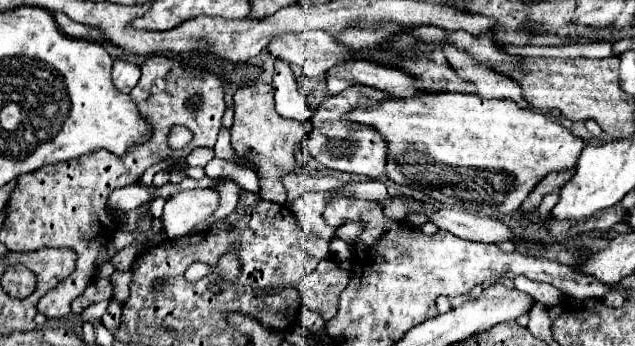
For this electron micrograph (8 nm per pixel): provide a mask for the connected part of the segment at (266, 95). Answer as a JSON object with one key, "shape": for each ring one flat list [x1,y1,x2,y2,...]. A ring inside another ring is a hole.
{"shape":[[257,82,255,86,245,86,235,92,235,122,231,128,231,144,237,154,245,156,253,164,257,164,260,189,257,192,265,200,285,202,287,192,281,176,285,172,295,170,295,146,311,130,311,124,301,124,297,120,285,120,277,114,273,102,273,88,269,84]]}

